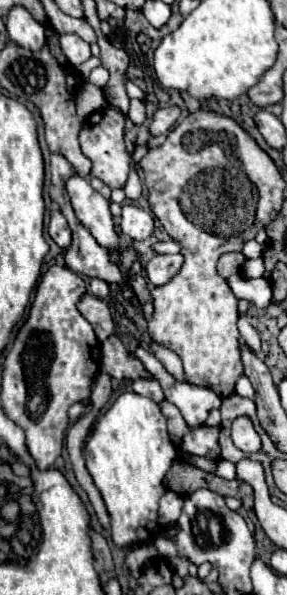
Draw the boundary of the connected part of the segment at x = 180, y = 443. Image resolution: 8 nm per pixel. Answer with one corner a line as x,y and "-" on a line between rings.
167,400
161,402
161,412
167,418
169,438
177,450
187,452
191,456
205,456
205,458
213,458
213,460
217,460
221,456
221,448
217,442
219,428
213,428
213,426
199,426
195,430
189,428
185,424
181,412
177,410
177,406
173,406

